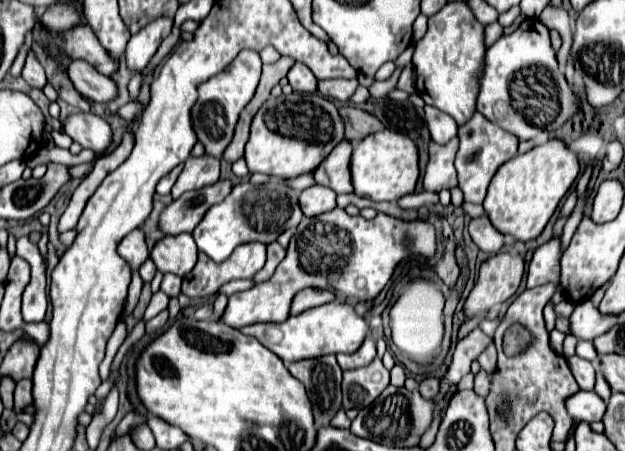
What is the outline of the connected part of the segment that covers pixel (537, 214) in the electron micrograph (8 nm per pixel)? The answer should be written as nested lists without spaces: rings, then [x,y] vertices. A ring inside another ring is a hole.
[[[552,138],[546,144],[534,146],[526,154],[518,154],[502,164],[494,174],[488,186],[488,196],[484,200],[488,218],[502,234],[510,234],[522,242],[534,240],[542,234],[544,226],[558,208],[558,202],[566,196],[578,176],[578,156],[568,148],[564,140]]]

